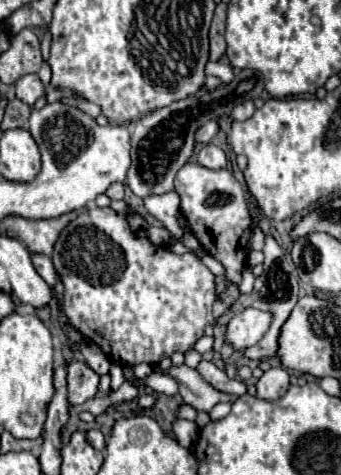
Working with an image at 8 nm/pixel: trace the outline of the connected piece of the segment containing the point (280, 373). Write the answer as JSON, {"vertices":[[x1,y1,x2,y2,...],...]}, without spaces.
{"vertices":[[269,368,257,382,257,396,263,400,277,400,289,388,289,374,285,368]]}

